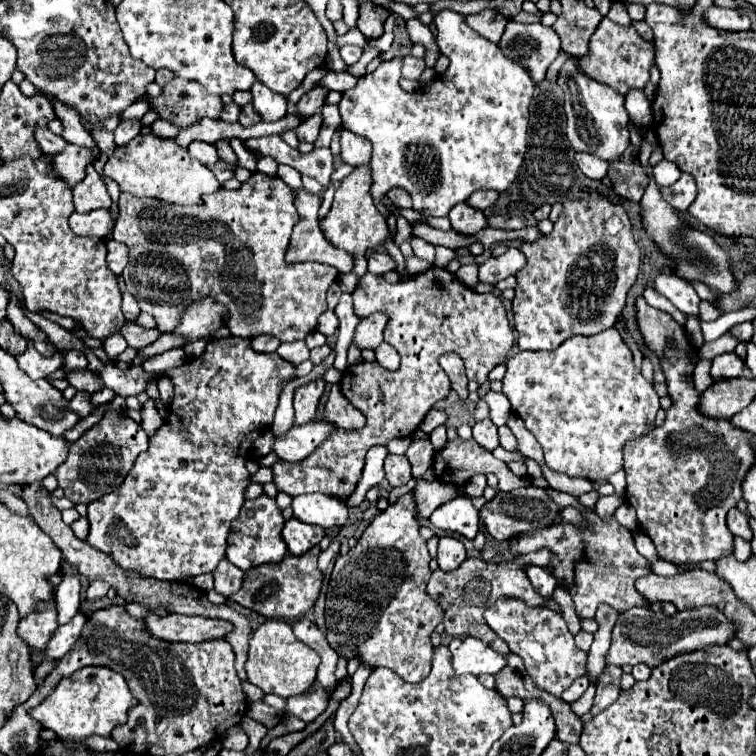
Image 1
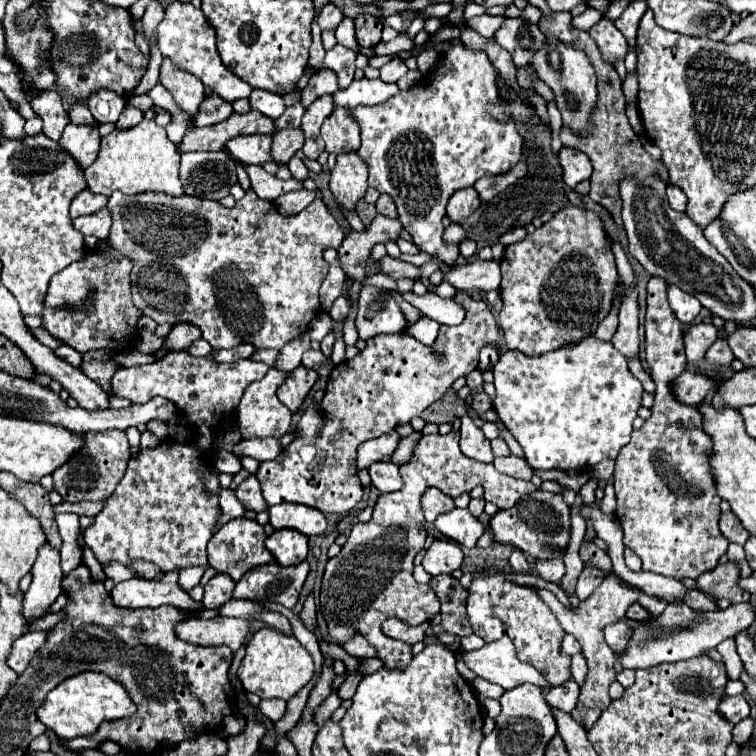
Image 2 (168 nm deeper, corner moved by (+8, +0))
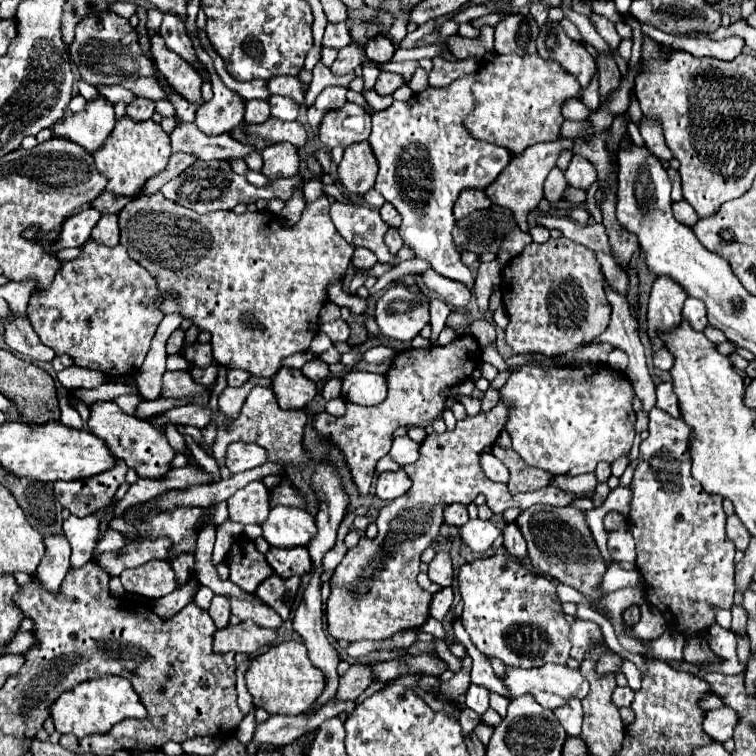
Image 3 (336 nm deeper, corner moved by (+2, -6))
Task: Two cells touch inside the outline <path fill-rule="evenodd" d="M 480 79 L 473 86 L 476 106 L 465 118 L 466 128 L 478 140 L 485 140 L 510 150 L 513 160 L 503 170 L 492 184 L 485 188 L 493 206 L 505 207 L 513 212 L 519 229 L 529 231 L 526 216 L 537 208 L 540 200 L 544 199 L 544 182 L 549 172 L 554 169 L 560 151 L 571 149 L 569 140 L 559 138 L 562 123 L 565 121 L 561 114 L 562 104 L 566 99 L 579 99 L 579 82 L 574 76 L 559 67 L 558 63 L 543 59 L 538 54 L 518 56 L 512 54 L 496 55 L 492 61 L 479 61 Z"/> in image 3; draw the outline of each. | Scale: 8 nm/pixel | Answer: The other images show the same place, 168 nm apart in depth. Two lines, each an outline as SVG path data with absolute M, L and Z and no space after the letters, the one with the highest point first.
M514 53L496 55L492 61L479 61L477 72L480 79L473 86L476 106L465 118L466 128L474 138L497 144L510 150L513 155L521 154L528 146L559 139L565 121L561 114L562 104L566 99L579 99L579 82L575 81L574 76L559 67L558 63L543 59L538 54L523 57Z
M563 138L528 146L521 154L513 155L513 160L510 161L505 170L496 177L492 184L485 188L484 192L493 202L493 206L510 209L522 231L529 231L526 216L537 208L540 200L545 198L545 178L556 166L560 151L565 149L571 149L571 143Z

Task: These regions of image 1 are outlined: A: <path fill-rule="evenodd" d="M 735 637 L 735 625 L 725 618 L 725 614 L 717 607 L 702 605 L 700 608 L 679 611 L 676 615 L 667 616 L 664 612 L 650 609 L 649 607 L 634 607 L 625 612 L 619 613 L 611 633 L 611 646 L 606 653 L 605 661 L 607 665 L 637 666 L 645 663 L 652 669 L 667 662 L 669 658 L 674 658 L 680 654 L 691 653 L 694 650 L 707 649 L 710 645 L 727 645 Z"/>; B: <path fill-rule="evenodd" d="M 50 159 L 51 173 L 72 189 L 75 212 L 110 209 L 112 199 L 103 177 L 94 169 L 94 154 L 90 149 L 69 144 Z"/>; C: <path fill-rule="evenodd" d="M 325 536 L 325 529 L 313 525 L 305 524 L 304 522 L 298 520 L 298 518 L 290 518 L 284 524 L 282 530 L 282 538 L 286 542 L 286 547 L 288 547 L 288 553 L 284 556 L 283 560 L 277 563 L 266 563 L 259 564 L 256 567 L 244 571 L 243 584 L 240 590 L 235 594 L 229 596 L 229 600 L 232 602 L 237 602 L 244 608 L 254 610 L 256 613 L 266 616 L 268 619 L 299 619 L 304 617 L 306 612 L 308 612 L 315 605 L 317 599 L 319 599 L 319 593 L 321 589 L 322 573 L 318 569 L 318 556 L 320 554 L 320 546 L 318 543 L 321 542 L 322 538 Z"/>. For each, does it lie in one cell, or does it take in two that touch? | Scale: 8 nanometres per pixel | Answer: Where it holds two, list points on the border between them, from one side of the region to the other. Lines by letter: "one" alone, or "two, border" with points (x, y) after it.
A: one
B: two, border (92, 163), (90, 162), (85, 167), (84, 176), (73, 189)
C: two, border (317, 545), (299, 555), (288, 553)

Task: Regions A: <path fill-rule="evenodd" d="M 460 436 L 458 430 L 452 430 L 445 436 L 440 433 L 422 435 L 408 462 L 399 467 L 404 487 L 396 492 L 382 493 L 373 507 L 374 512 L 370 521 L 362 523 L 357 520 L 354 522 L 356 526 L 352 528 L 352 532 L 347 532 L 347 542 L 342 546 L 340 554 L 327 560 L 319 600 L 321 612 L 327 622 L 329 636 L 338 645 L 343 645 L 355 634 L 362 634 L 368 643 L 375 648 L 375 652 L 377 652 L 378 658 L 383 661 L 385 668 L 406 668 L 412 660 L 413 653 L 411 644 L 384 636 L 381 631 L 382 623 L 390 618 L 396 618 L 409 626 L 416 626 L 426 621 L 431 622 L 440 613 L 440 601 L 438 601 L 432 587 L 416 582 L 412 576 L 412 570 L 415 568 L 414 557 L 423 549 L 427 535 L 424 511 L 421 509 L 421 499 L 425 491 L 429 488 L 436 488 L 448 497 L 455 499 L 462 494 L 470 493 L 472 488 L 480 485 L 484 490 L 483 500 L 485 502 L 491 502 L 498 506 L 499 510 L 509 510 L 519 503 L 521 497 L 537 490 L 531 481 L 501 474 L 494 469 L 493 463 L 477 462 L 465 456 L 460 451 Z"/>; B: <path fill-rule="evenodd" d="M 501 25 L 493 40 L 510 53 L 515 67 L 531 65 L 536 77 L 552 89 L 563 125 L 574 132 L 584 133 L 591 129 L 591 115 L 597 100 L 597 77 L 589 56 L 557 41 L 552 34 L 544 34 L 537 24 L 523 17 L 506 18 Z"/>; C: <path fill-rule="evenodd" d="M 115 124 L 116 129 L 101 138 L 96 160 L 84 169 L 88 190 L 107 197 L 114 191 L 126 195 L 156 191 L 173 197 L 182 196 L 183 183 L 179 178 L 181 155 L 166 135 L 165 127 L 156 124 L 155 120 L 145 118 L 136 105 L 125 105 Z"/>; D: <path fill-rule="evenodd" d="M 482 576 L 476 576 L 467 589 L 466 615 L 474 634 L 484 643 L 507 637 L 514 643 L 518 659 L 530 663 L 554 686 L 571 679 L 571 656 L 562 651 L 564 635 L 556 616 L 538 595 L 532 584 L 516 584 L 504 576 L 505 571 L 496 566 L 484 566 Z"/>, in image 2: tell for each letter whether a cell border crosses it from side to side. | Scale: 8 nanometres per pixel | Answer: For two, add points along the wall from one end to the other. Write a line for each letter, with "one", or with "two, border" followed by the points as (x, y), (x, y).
A: one
B: two, border (545, 34), (544, 43), (533, 54), (530, 61), (531, 64)
C: two, border (143, 116), (140, 121), (130, 127), (116, 128)
D: one

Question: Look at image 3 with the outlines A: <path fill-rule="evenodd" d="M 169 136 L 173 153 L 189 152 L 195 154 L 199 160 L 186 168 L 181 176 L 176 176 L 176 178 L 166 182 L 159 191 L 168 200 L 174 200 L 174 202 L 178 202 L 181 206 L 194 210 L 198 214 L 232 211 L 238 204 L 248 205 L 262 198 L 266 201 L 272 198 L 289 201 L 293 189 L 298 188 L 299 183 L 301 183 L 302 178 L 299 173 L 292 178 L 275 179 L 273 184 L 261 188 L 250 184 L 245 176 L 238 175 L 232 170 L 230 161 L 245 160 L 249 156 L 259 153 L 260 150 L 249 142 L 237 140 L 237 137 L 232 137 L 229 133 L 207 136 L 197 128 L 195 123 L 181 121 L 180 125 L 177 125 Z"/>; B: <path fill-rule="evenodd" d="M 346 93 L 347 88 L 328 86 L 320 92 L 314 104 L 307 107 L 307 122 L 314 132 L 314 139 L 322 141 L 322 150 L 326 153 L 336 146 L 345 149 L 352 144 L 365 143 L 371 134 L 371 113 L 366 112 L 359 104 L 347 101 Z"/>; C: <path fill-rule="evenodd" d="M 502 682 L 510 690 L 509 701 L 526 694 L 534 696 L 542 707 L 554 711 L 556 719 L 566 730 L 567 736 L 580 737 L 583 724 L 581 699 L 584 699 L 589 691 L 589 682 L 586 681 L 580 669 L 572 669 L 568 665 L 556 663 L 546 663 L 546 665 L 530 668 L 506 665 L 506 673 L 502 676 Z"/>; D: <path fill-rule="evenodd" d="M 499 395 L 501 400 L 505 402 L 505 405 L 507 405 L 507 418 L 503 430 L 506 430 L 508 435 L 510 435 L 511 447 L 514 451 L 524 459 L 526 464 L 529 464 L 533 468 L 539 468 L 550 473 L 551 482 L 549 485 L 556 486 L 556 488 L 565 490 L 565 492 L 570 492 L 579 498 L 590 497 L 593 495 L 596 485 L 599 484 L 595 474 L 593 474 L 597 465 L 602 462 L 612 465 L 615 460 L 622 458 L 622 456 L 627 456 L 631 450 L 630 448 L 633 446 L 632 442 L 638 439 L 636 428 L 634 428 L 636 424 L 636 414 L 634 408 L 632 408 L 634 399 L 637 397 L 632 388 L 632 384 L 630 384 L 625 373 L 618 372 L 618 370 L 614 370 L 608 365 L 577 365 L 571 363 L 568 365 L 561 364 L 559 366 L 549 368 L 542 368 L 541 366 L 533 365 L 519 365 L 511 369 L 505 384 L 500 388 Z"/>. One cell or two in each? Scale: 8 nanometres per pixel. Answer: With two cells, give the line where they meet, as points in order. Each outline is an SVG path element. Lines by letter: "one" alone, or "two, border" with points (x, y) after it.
A: two, border (199, 160), (217, 158), (229, 161)
B: two, border (347, 101), (345, 104), (333, 108), (321, 120), (318, 133), (319, 140)
C: two, border (580, 699), (572, 697), (553, 710)
D: two, border (592, 473), (589, 471), (575, 475), (568, 473), (551, 475)

